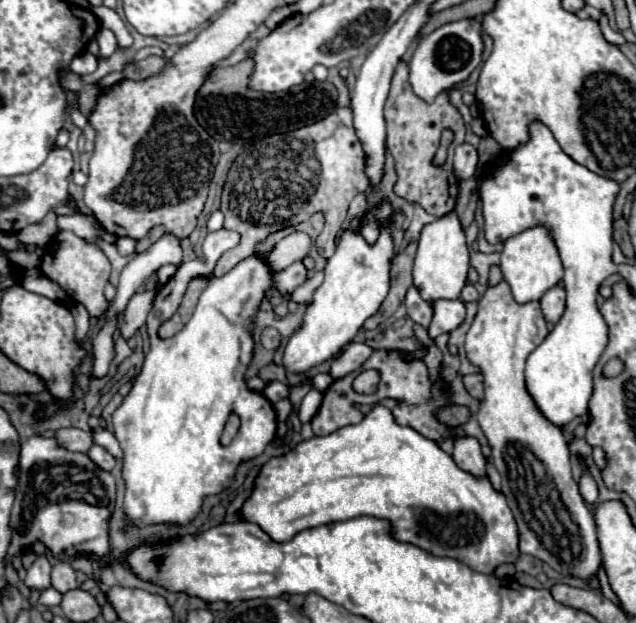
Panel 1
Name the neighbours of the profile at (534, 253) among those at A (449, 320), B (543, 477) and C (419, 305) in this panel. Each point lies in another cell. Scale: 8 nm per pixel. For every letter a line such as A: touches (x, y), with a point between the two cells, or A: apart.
A: apart
B: touches (514, 297)
C: apart

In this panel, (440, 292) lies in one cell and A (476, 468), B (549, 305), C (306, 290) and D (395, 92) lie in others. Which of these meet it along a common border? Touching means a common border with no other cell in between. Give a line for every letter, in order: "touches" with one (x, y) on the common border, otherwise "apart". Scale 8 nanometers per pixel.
A: apart
B: apart
C: apart
D: touches (446, 214)

